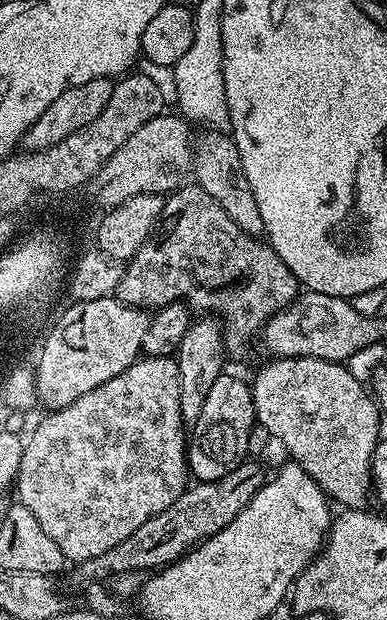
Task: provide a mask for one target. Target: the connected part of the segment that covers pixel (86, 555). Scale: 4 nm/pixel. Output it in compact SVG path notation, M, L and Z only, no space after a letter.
M139 357L132 366L124 369L124 373L112 377L112 381L104 381L104 385L96 385L92 393L84 393L84 397L76 397L76 401L72 401L66 407L51 410L35 425L34 432L31 433L30 439L28 435L22 448L20 469L16 480L16 490L18 489L16 499L35 515L36 521L40 521L44 533L48 533L48 537L52 537L52 541L60 545L60 553L64 553L66 560L80 564L85 559L100 557L100 553L108 553L112 545L120 545L120 541L124 541L124 537L129 537L133 531L140 529L140 525L144 525L148 517L156 517L156 513L164 513L164 509L168 509L172 501L182 496L182 492L188 487L188 482L186 483L186 479L188 480L187 450L188 431L180 413L180 369L177 358Z

